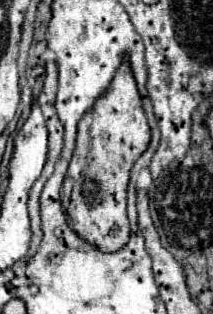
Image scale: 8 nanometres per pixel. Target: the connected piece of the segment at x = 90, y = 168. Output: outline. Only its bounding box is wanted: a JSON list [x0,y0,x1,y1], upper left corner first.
[66,62,150,252]

